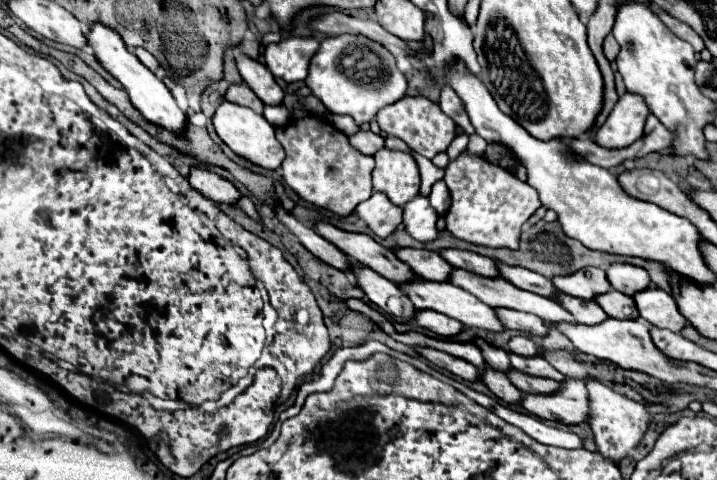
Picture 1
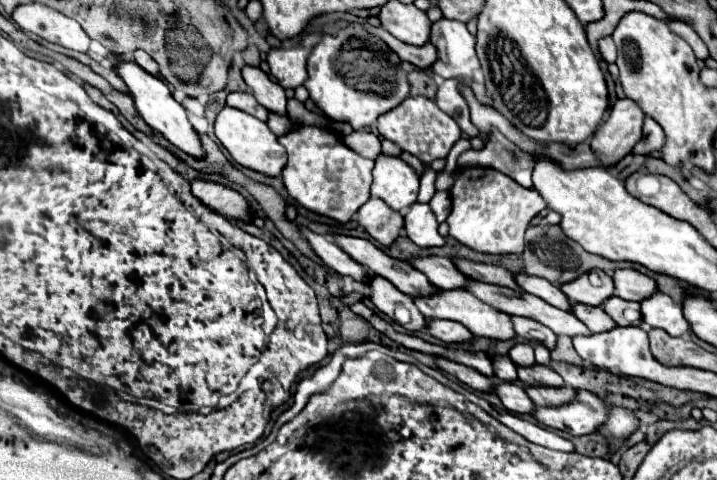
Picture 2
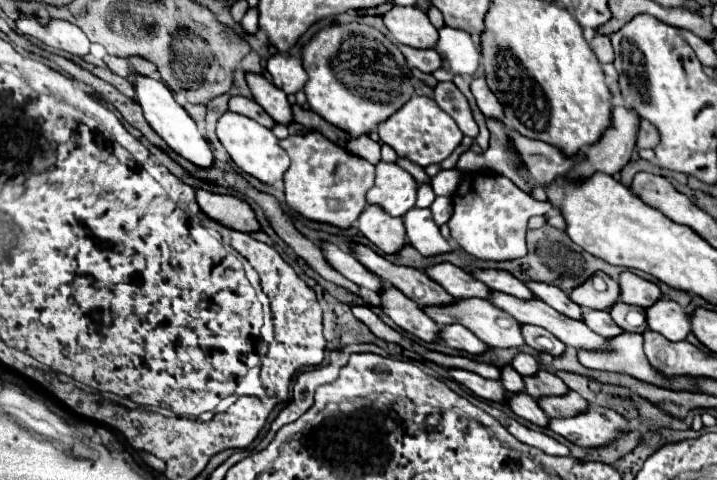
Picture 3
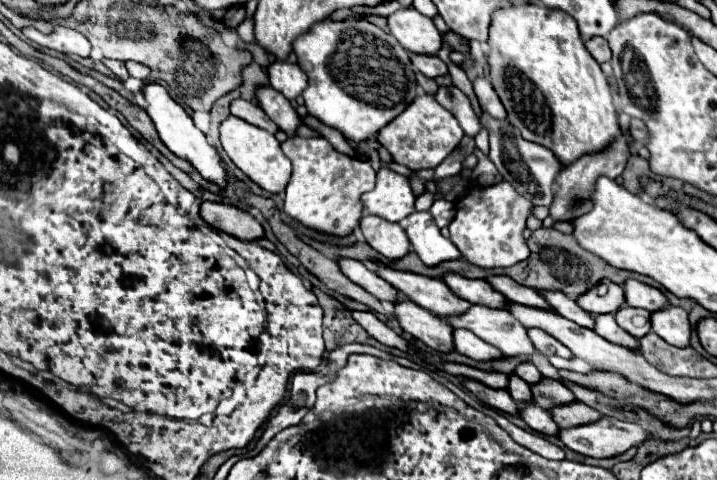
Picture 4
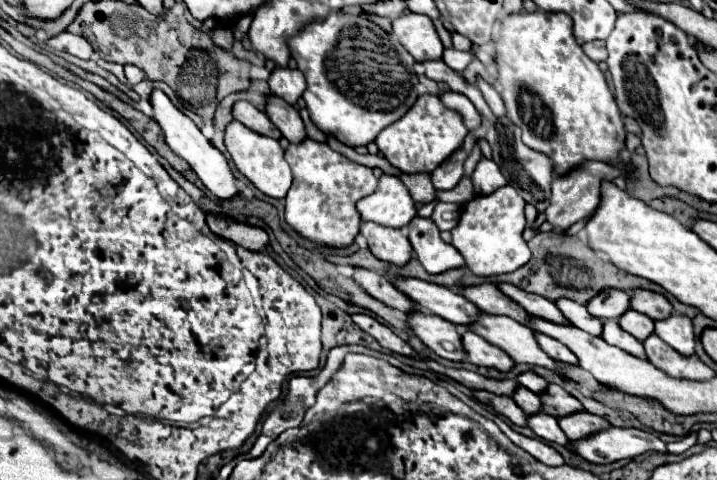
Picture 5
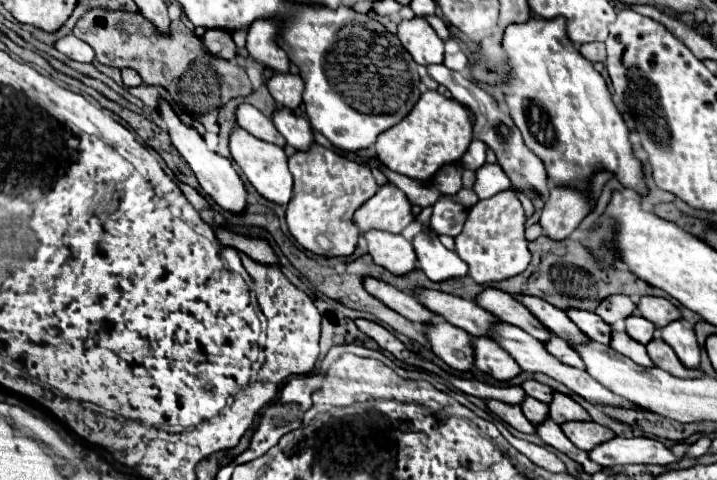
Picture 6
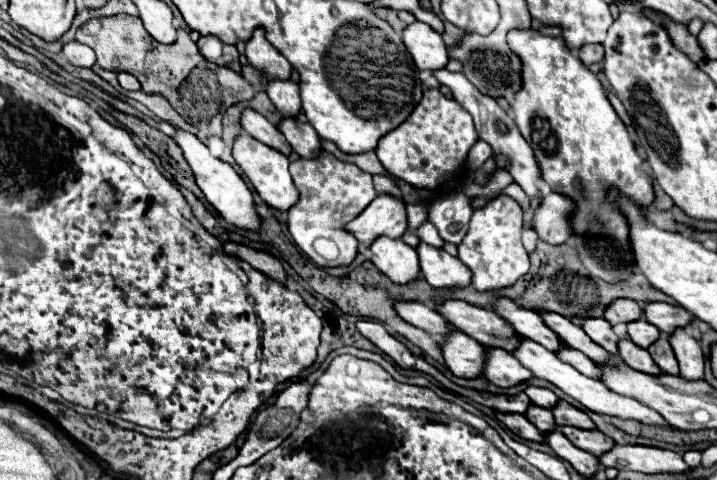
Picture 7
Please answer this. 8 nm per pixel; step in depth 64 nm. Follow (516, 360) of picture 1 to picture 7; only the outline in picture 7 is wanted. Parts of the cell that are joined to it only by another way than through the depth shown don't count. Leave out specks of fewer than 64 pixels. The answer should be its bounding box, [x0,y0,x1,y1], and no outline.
[552,402,596,428]

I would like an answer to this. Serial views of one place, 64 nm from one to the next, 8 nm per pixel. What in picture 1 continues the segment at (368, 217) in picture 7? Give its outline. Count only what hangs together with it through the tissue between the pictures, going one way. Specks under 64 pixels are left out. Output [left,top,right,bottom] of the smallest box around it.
[372,148,420,206]

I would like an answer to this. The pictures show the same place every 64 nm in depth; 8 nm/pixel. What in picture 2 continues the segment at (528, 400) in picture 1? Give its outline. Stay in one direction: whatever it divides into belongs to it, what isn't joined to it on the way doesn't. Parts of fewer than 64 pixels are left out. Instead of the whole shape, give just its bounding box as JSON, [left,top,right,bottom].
[536,390,608,436]

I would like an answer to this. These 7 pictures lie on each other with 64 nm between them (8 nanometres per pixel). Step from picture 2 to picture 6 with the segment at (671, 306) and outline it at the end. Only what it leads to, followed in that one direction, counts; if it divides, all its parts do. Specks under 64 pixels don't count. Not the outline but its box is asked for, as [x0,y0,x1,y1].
[660,320,700,368]

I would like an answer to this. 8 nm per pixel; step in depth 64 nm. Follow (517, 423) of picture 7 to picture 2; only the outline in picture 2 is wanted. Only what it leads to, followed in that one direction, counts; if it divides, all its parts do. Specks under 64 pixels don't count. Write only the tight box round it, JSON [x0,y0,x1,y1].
[434,358,494,392]

